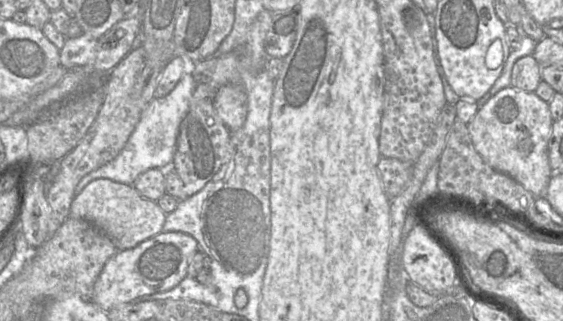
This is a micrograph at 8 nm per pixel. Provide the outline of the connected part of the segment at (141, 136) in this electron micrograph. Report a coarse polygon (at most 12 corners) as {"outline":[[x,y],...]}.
{"outline":[[184,73],[153,98],[120,153],[86,174],[133,185],[173,168],[179,127],[196,86]]}

